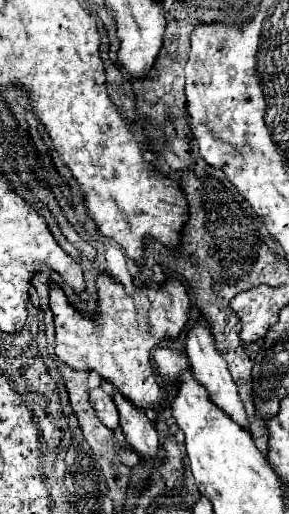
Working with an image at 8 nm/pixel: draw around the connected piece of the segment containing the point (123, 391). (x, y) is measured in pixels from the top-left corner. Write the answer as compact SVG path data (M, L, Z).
M99 273L95 317L87 317L85 313L77 311L69 303L65 291L53 281L49 281L49 305L55 317L55 355L73 369L95 369L103 379L111 381L119 389L113 391L113 401L119 409L121 429L127 437L127 443L141 457L155 457L159 435L155 423L143 409L157 409L159 401L163 399L163 391L157 385L149 353L161 345L163 339L177 337L185 327L189 315L189 297L185 287L177 279L169 277L157 289L141 285L135 287L133 293L127 293L125 285L117 283L107 273Z

